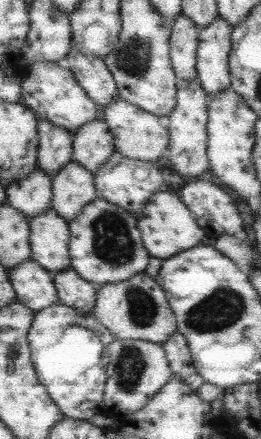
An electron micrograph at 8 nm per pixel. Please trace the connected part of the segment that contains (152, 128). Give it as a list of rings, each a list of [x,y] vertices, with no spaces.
[[[116,98],[111,104],[103,108],[105,110],[103,118],[105,118],[114,138],[112,143],[115,145],[115,151],[135,160],[161,163],[169,142],[168,127],[164,119],[151,115],[142,108],[120,98]]]

